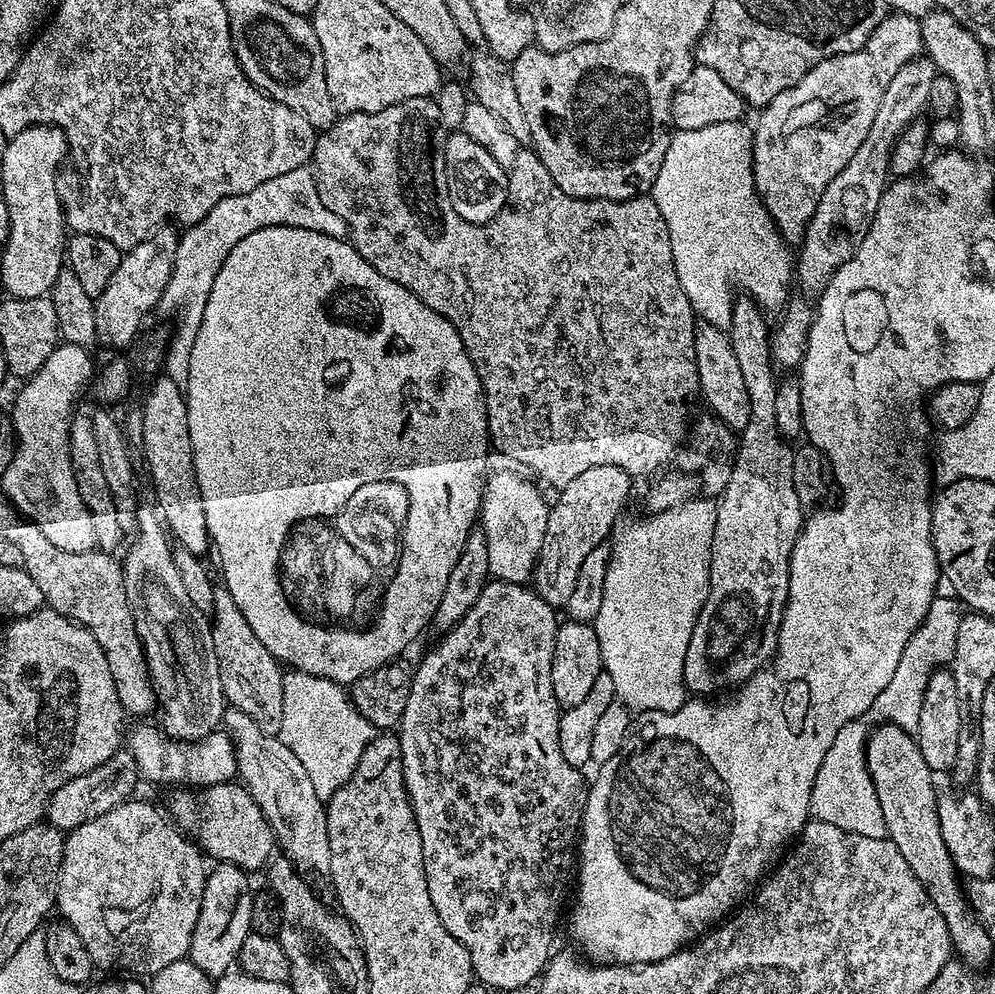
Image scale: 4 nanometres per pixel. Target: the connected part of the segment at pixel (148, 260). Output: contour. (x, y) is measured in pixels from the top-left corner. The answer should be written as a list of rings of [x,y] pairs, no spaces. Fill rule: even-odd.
[[[146,239],[130,252],[123,253],[109,285],[95,297],[94,324],[97,341],[101,345],[126,347],[135,338],[146,314],[157,309],[166,284],[172,277],[173,262],[171,251],[154,241]]]

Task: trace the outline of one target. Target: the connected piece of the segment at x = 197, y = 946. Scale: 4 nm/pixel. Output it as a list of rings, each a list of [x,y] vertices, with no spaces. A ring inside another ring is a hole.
[[[223,862],[215,865],[216,869],[209,871],[204,878],[204,889],[202,890],[202,910],[198,910],[198,922],[194,926],[194,934],[190,938],[187,959],[192,961],[198,970],[202,970],[207,976],[219,978],[229,971],[237,963],[242,946],[249,940],[252,932],[250,922],[250,906],[252,905],[253,893],[248,892],[249,873],[237,864],[225,864]]]

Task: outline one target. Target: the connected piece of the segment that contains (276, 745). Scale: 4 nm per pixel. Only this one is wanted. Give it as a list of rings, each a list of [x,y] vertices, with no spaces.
[[[230,706],[225,709],[221,725],[236,747],[237,775],[263,811],[277,843],[282,848],[284,846],[285,855],[301,873],[328,875],[330,840],[326,823],[327,805],[319,789],[311,785],[302,762],[279,737],[266,734],[248,714],[237,708]]]

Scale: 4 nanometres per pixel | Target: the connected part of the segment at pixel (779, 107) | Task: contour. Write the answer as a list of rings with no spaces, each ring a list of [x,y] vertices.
[[[904,12],[889,14],[876,27],[874,34],[870,34],[866,46],[850,54],[838,54],[818,62],[818,66],[811,68],[797,84],[790,86],[790,90],[782,90],[782,94],[778,94],[778,98],[774,98],[774,102],[759,113],[760,121],[754,124],[752,137],[752,173],[756,192],[776,223],[780,236],[789,245],[796,246],[803,241],[804,232],[826,186],[838,178],[842,166],[846,166],[846,162],[854,158],[854,150],[862,146],[862,138],[866,138],[870,131],[878,102],[882,102],[882,94],[886,94],[886,86],[890,86],[890,78],[894,78],[906,62],[921,55],[923,43],[917,17]]]

